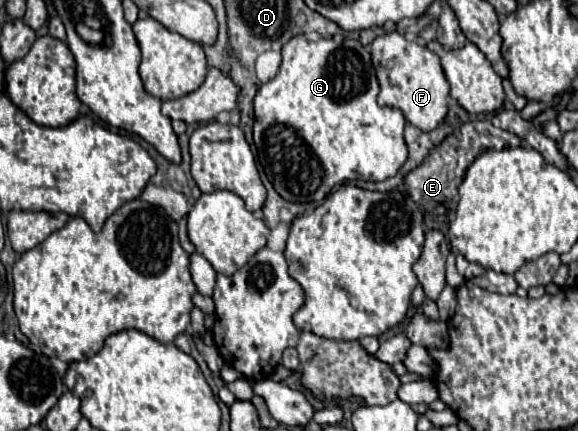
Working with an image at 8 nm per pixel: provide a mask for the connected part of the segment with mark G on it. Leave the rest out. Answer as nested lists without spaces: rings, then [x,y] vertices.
[[[296,35],[282,47],[282,65],[280,65],[278,75],[274,79],[270,79],[266,85],[262,85],[254,99],[254,115],[256,115],[254,117],[254,143],[258,147],[258,161],[260,161],[266,177],[278,191],[278,195],[282,195],[286,201],[292,201],[292,203],[314,203],[314,201],[322,201],[334,189],[334,185],[340,185],[344,181],[384,181],[384,179],[396,175],[396,171],[408,159],[408,147],[404,141],[406,119],[398,107],[380,107],[376,103],[378,89],[380,89],[380,85],[378,85],[376,69],[372,65],[370,49],[364,47],[356,39],[346,39],[338,45],[334,39],[322,37],[318,41],[308,41],[306,37]]]

